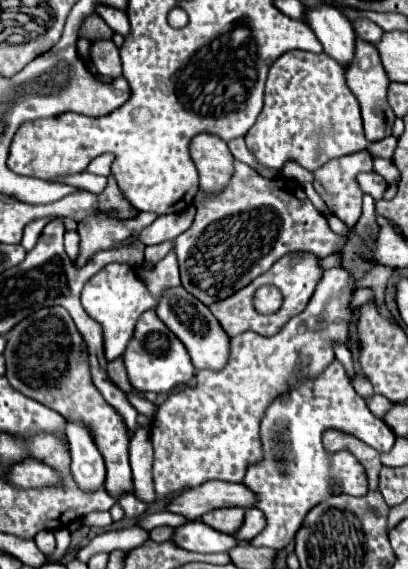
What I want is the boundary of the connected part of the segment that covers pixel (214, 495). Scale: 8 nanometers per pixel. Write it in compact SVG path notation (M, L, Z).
M207 481L183 491L167 505L167 511L183 515L187 521L197 521L207 511L221 507L251 507L251 501L255 501L255 497L251 497L251 491L247 491L243 483Z

